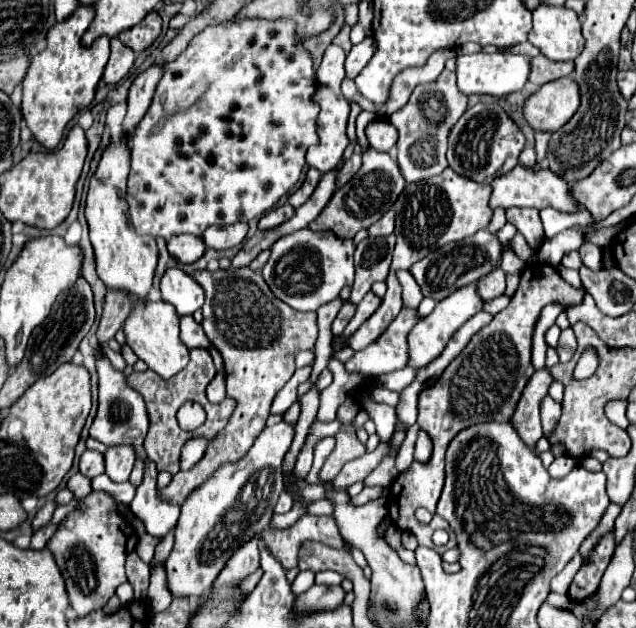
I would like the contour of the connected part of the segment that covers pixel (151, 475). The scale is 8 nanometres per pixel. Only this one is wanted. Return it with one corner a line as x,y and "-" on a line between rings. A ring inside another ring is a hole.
139,453
145,459
145,477
143,483
137,487
137,495
131,503
131,511
135,517
139,517
145,523
147,533
163,539
169,529
175,527
181,507
161,499
157,489
157,469
145,453

